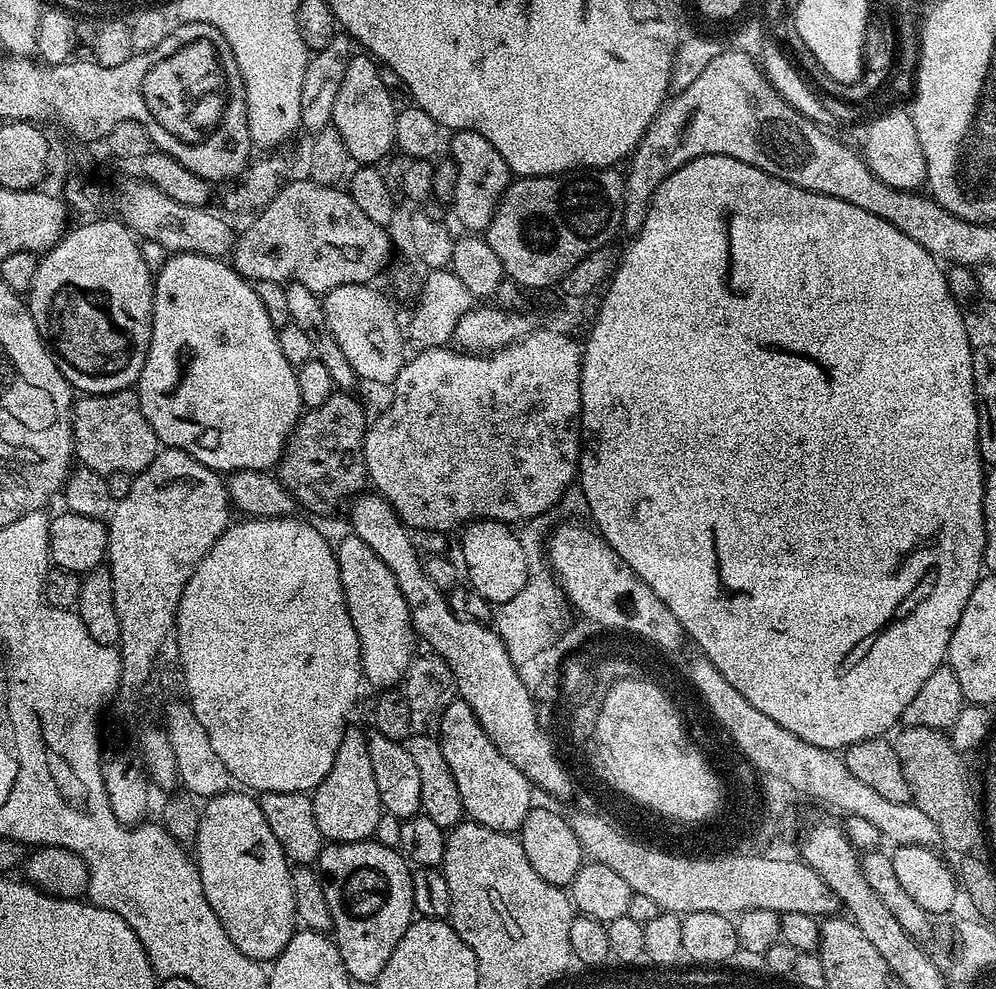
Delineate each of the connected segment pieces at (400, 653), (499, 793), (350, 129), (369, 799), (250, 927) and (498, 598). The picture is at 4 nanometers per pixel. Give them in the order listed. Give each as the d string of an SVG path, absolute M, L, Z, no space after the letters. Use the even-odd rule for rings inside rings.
M347 535L341 538L340 545L335 545L334 551L350 622L354 622L360 643L360 670L363 679L367 683L369 680L376 690L392 690L403 681L414 655L412 643L417 643L418 637L412 631L408 603L402 598L402 590L398 590L398 582L394 582L394 574L390 574L390 566L362 538Z
M457 698L450 702L450 706L446 706L438 739L442 754L450 766L450 774L454 774L465 817L471 823L481 824L495 832L519 833L526 814L534 807L532 784L526 774L522 774L522 770L512 765L498 751L498 746L490 742L486 730L482 730L478 716L464 700Z
M353 54L346 66L342 86L338 89L338 98L334 101L331 127L336 128L338 134L342 134L342 143L346 145L349 161L360 166L379 165L393 151L396 142L398 105L379 78L380 67L371 55Z
M345 727L342 742L338 742L338 754L334 754L334 764L330 766L330 774L326 774L326 778L322 778L322 782L314 789L312 796L314 822L318 822L318 830L324 835L325 841L338 844L373 839L378 826L378 818L382 815L378 786L374 783L374 766L370 766L368 736L352 727Z
M229 790L221 796L211 797L205 803L208 805L203 805L194 845L194 863L200 875L202 890L206 894L206 902L210 902L210 910L214 910L218 922L222 922L222 930L230 934L230 942L234 942L234 946L238 946L238 950L242 950L246 958L271 962L278 954L282 954L298 928L292 868L282 846L278 846L278 838L274 838L274 833L262 814L259 799L247 791L236 791L240 792Z
M474 520L461 531L460 557L466 568L467 583L478 597L499 606L514 598L528 581L530 565L522 550L519 535L509 525L500 520Z

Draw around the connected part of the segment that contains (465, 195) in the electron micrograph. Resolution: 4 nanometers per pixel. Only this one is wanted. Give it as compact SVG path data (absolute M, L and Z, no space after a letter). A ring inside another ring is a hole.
M459 130L451 133L452 141L447 141L450 158L458 170L458 186L454 186L454 198L450 203L450 209L458 223L464 227L468 234L487 233L490 222L494 218L494 210L502 198L502 194L508 189L514 179L514 174L506 166L506 158L482 138L477 132L462 132Z

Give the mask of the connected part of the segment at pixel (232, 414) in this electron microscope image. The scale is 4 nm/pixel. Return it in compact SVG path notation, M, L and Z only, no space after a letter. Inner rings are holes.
M178 252L169 255L166 266L162 266L162 270L155 273L154 287L152 290L152 333L150 334L150 350L146 354L146 362L144 369L140 372L140 379L134 385L134 391L140 405L142 406L142 414L146 414L146 422L150 422L150 426L154 430L154 434L160 439L164 448L177 448L186 454L190 454L198 462L202 462L202 466L206 466L210 471L217 474L231 474L233 472L241 472L242 470L258 470L259 472L267 472L275 469L280 463L280 458L284 454L284 445L288 443L288 435L296 429L296 421L302 415L302 405L300 403L300 395L298 394L298 378L296 377L296 368L290 362L286 362L286 357L282 355L282 346L278 346L278 338L276 333L278 329L271 324L270 315L267 314L267 308L264 305L264 296L258 291L255 292L253 285L245 280L243 276L237 274L223 259L214 256L203 256L202 254L194 254L193 252Z

